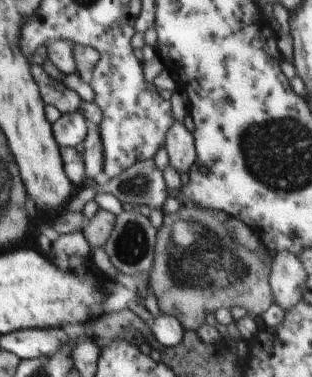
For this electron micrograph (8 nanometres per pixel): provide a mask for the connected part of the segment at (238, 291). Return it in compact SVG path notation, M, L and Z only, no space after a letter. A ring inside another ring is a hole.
M193 204L183 205L183 213L164 214L163 226L156 232L151 289L159 299L161 311L174 315L186 333L195 333L205 322L207 313L215 313L220 307L240 305L246 311L262 315L274 303L269 281L273 254L265 246L257 251L239 247L231 241L223 223L217 219L216 210L191 207ZM179 225L187 225L187 229L191 229L191 237L187 237L187 241L183 241L183 237L175 237L175 229L179 229Z

